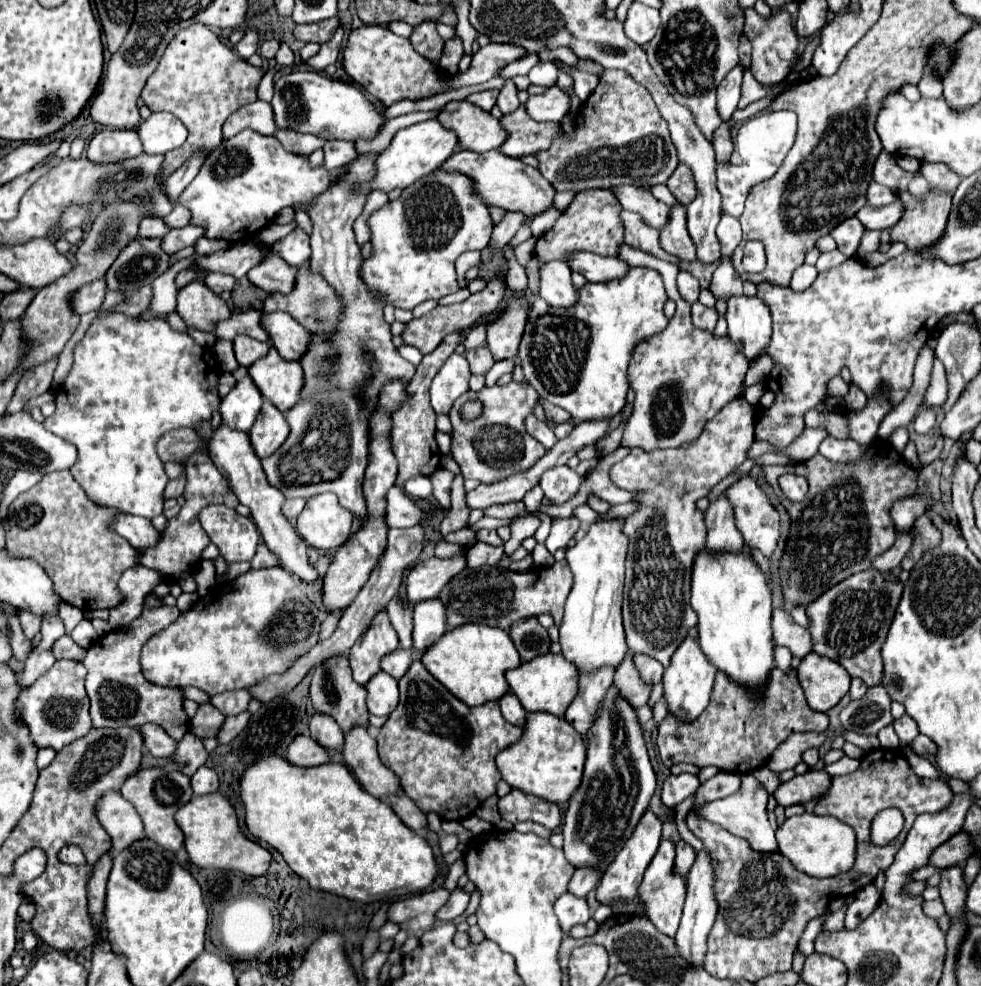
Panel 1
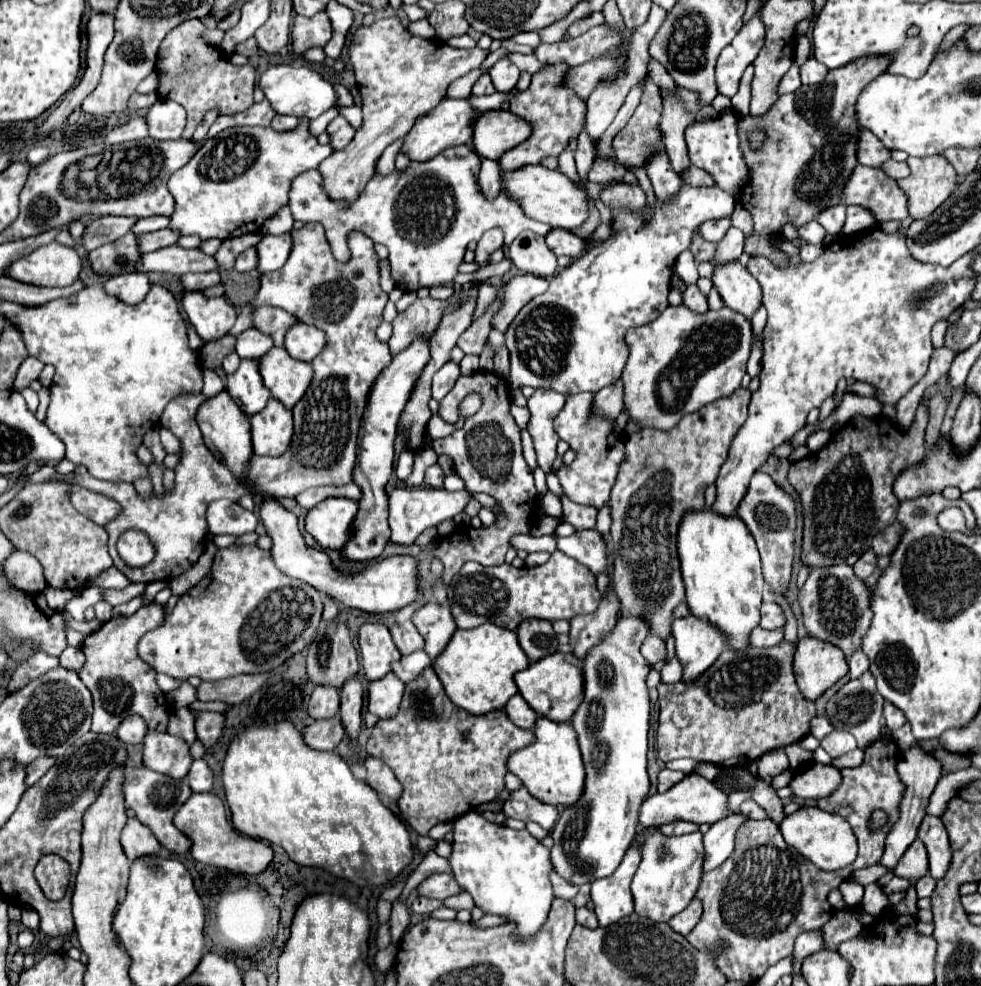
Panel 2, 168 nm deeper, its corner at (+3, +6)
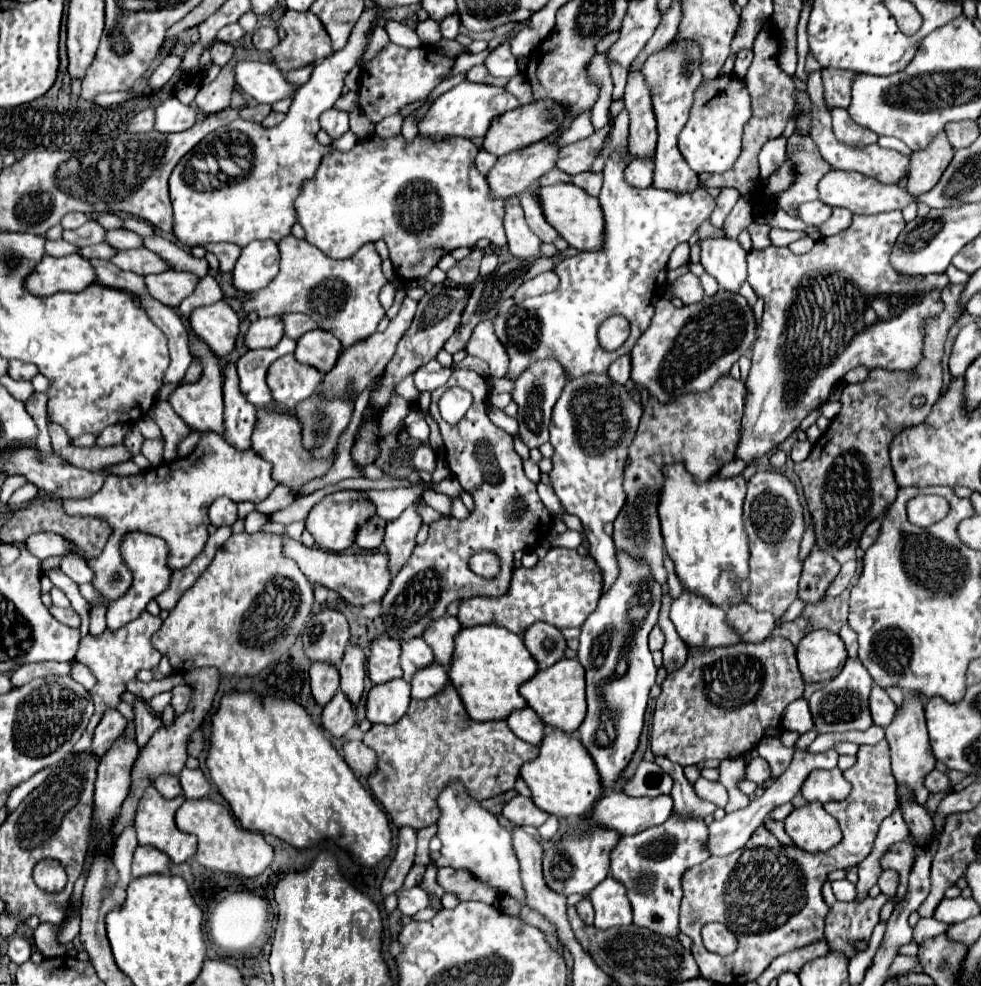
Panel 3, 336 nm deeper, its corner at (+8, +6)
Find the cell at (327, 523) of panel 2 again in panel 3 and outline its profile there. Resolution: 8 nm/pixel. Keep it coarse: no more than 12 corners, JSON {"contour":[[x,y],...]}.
{"contour":[[363,490],[313,506],[307,530],[319,548],[343,552],[375,516]]}

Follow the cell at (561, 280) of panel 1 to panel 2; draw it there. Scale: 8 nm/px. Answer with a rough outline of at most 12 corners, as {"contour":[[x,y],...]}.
{"contour":[[530,230],[510,244],[518,270],[552,278],[558,268],[544,236]]}

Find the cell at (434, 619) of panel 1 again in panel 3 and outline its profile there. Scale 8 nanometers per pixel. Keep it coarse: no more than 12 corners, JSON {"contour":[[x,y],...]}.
{"contour":[[453,616],[431,622],[423,640],[437,664],[449,666],[463,626]]}

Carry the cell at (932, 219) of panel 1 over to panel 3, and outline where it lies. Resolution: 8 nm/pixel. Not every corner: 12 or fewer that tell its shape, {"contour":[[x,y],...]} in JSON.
{"contour":[[947,134],[909,156],[909,194],[929,192],[953,158]]}

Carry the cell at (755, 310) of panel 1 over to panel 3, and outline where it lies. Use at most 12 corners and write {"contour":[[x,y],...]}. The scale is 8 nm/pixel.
{"contour":[[737,240],[699,242],[701,264],[723,290],[747,280],[747,252]]}

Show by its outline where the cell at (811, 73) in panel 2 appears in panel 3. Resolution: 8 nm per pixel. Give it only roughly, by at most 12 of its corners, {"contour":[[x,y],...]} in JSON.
{"contour":[[819,72],[809,74],[809,136],[837,170],[883,184],[903,178],[909,156],[871,144],[843,146],[831,130]]}

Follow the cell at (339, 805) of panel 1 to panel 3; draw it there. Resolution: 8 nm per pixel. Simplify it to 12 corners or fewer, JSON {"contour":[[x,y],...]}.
{"contour":[[225,694],[209,778],[245,830],[363,866],[385,812],[295,700]]}

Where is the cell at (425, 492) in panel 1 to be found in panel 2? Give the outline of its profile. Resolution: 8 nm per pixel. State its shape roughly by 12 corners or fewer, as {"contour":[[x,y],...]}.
{"contour":[[404,450],[396,462],[396,476],[406,480],[412,474],[414,454]]}

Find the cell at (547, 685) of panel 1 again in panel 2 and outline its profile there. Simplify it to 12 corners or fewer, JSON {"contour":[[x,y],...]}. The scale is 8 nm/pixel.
{"contour":[[550,654],[514,674],[540,716],[572,718],[584,698],[582,664]]}

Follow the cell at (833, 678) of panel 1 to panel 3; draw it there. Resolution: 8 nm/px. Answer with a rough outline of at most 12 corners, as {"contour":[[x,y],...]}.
{"contour":[[809,632],[797,662],[805,682],[835,678],[847,660],[843,640]]}

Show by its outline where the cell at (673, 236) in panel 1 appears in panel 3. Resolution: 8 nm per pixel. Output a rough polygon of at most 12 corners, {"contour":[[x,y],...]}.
{"contour":[[629,70],[625,108],[633,156],[655,156],[657,122],[641,70]]}

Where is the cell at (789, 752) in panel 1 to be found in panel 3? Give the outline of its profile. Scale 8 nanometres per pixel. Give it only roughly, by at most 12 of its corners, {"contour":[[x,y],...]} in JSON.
{"contour":[[755,756],[747,762],[747,780],[761,784],[771,778],[767,760]]}

